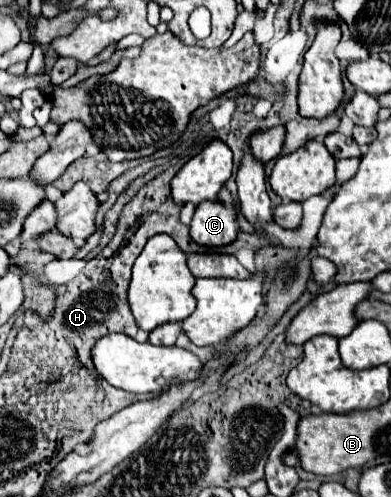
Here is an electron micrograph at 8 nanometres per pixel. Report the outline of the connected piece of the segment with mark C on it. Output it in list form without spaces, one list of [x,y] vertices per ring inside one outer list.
[[[202,202],[202,206],[196,208],[194,218],[190,222],[190,238],[206,248],[214,248],[214,246],[226,246],[230,242],[236,240],[238,234],[238,222],[236,222],[236,208],[228,208],[222,202]]]

